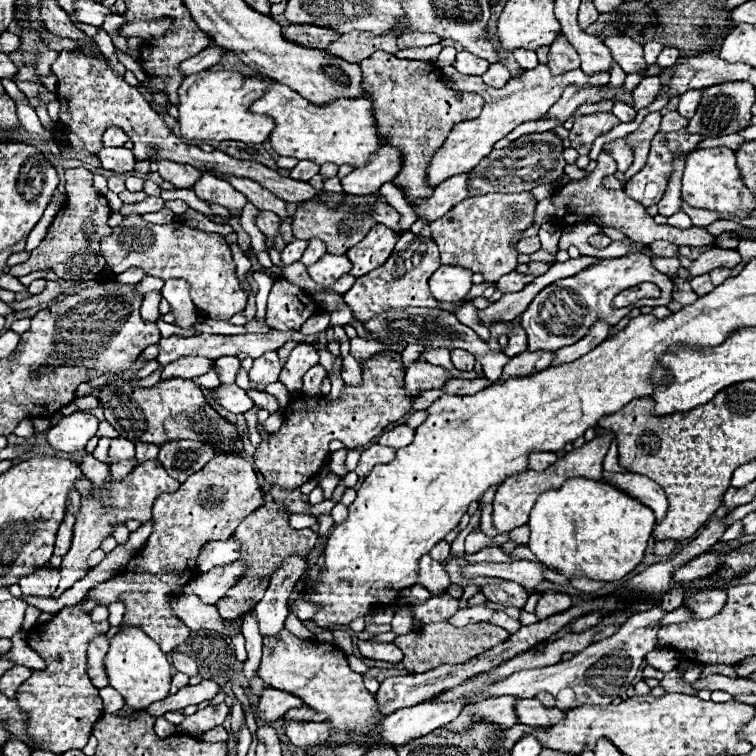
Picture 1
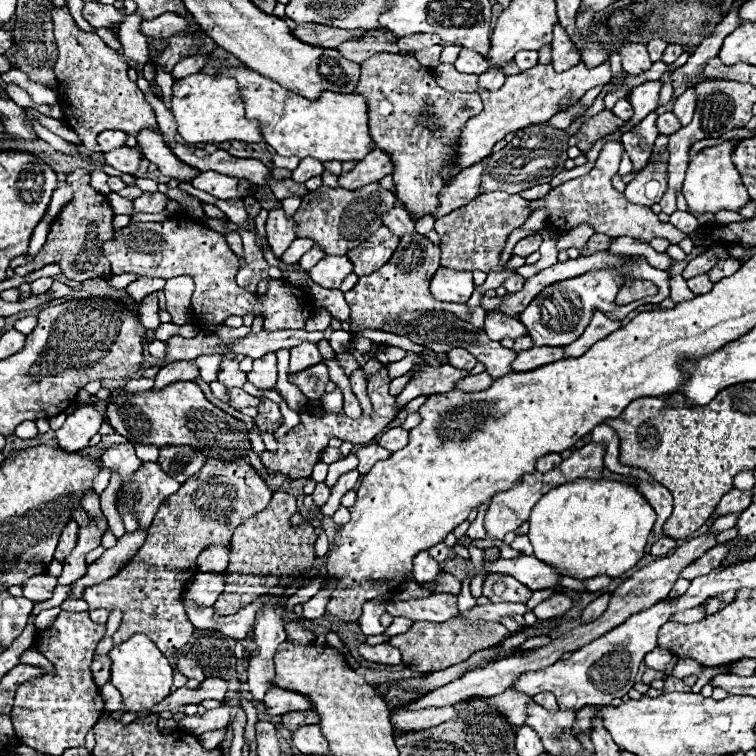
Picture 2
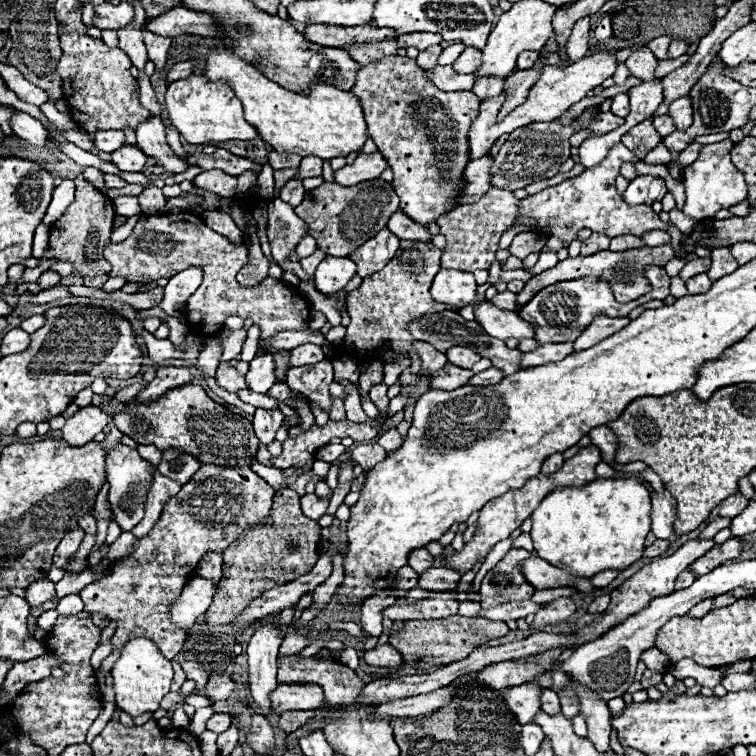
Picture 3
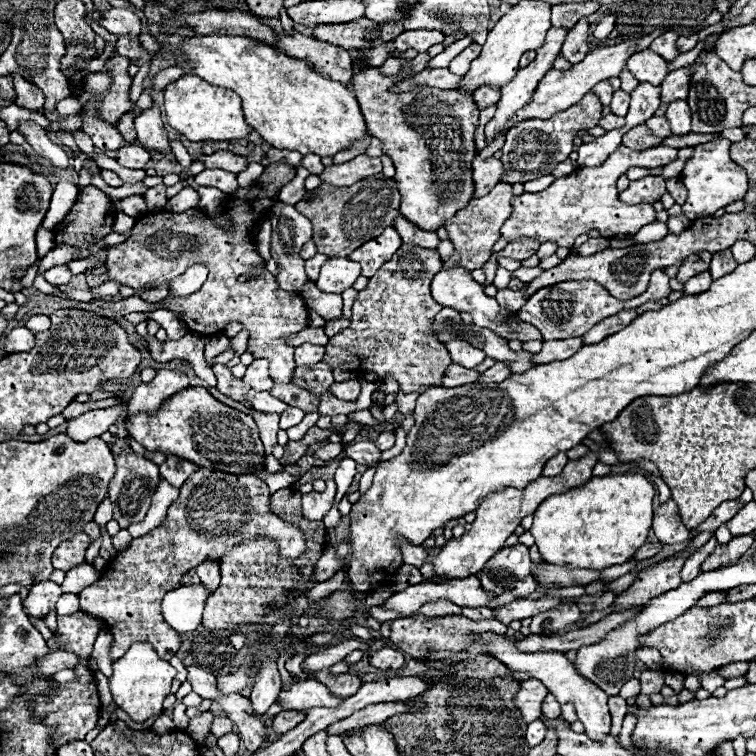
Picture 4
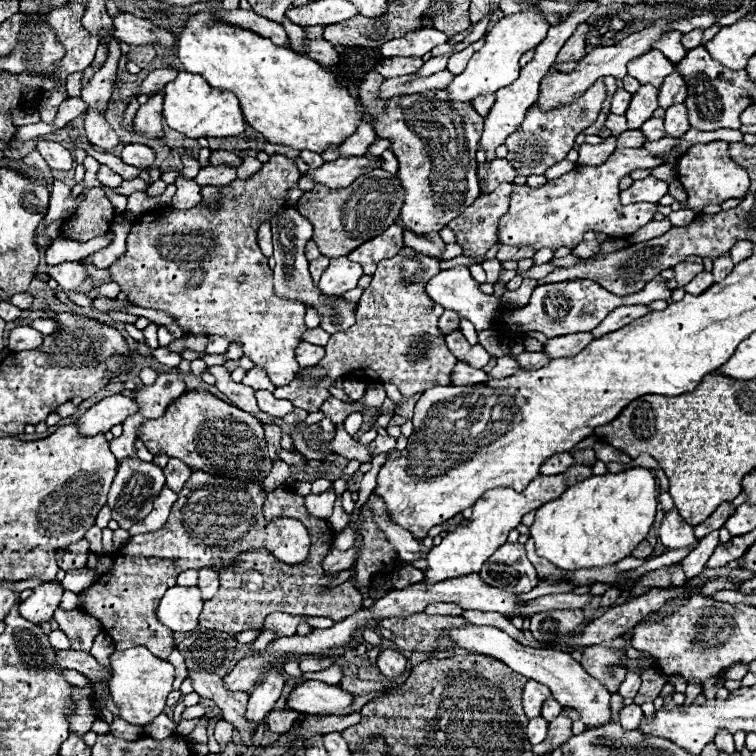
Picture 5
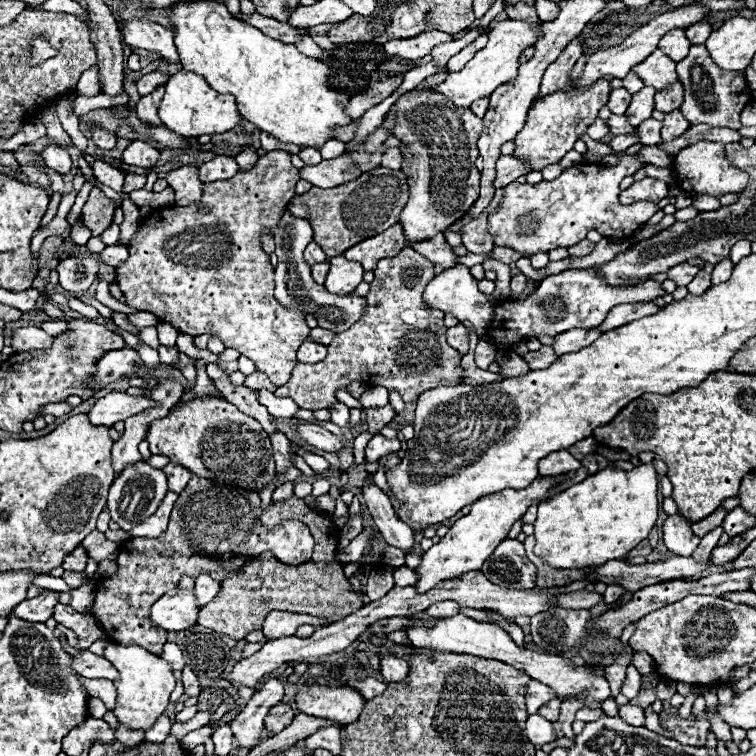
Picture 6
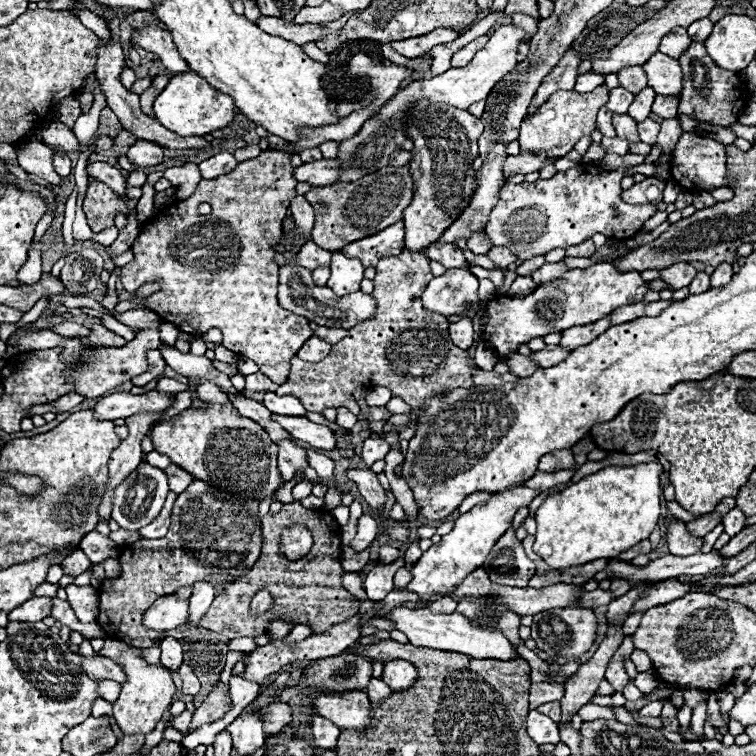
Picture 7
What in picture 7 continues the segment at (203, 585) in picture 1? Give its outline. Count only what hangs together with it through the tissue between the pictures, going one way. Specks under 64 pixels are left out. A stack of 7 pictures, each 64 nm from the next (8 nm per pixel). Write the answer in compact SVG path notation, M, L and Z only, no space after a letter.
M170 594L158 598L144 614L144 626L150 630L168 632L182 624L188 624L188 600L178 600Z

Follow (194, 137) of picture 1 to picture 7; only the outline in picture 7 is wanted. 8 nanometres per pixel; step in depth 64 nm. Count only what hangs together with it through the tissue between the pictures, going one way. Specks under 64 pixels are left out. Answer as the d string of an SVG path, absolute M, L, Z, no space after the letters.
M184 72L184 74L176 74L170 78L168 86L154 102L154 114L156 114L156 120L164 128L168 128L180 136L204 136L214 130L222 130L222 128L230 126L234 120L234 114L236 114L236 106L228 94L214 90L198 74Z

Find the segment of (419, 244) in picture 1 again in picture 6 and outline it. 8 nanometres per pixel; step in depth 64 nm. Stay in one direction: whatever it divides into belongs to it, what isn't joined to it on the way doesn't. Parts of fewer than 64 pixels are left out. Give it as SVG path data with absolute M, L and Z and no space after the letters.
M412 248L400 250L394 258L382 258L378 268L374 270L374 282L370 284L368 294L364 296L366 308L362 318L348 328L334 336L332 344L328 346L328 356L316 364L296 364L292 378L288 384L280 386L274 394L292 398L304 410L320 410L330 408L336 402L336 390L346 388L352 380L366 382L368 386L386 386L388 390L396 390L404 402L416 400L422 392L432 390L436 386L458 386L462 382L462 368L460 368L460 354L448 346L446 342L446 328L444 328L444 314L440 310L432 310L424 306L424 286L434 278L434 264L428 262L424 256L416 254Z

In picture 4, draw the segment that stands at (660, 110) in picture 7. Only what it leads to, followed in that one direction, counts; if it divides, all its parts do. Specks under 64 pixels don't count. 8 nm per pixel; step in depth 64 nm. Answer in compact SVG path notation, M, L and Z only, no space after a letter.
M680 68L680 70L672 70L664 82L662 82L662 102L674 102L680 98L688 98L688 90L690 90L690 76L692 76L692 68Z

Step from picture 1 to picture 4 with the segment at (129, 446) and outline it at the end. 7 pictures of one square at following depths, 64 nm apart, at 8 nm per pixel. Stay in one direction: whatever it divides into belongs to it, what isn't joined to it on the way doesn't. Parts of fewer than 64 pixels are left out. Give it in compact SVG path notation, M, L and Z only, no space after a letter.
M124 450L124 454L114 454L114 462L116 462L116 472L108 484L108 498L114 506L114 520L120 524L120 528L128 528L130 524L140 522L148 508L150 508L150 496L156 490L158 484L158 466L150 460L146 460L142 454L134 452L134 450Z

